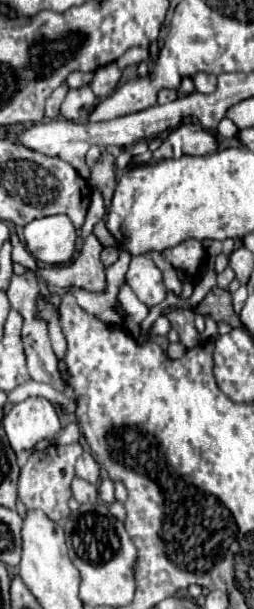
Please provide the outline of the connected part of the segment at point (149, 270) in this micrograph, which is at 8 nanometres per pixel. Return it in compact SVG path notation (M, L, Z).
M139 255L131 259L127 271L127 283L133 289L133 293L139 297L139 301L143 301L147 307L159 305L167 297L163 275L147 255Z

